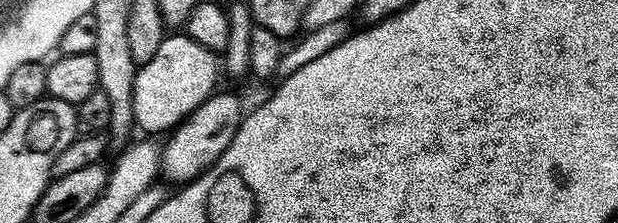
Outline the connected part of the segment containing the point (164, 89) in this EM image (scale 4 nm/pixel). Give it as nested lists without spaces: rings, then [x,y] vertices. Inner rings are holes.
[[[188,35],[166,36],[165,41],[159,43],[159,51],[155,51],[155,59],[137,70],[133,84],[133,120],[136,128],[142,129],[145,135],[159,135],[155,133],[180,125],[208,97],[213,96],[218,88],[217,71],[219,75],[218,54],[195,43]]]

